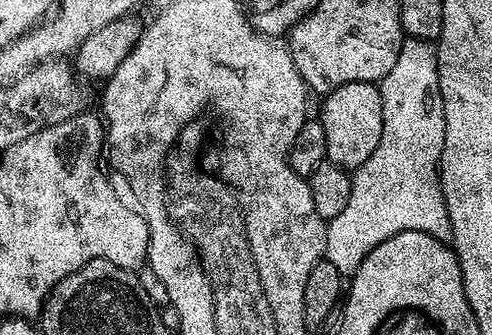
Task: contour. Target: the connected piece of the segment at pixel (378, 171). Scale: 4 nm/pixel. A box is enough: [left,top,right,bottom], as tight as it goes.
[325,38,451,277]

